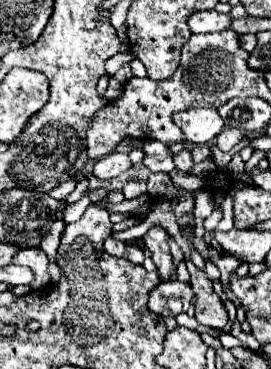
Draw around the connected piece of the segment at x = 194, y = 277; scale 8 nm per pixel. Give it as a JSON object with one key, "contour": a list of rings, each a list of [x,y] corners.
{"contour":[[[187,262],[187,270],[191,274],[189,286],[195,294],[195,318],[197,318],[197,322],[203,326],[221,330],[229,322],[229,318],[227,318],[227,310],[225,310],[221,298],[213,290],[213,282],[193,262]]]}

